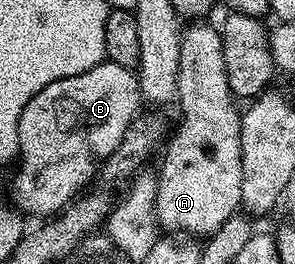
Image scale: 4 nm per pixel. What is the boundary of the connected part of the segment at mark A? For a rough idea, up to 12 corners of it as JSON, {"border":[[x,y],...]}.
{"border":[[180,37],[180,124],[156,222],[213,235],[242,197],[241,112],[224,42]]}

